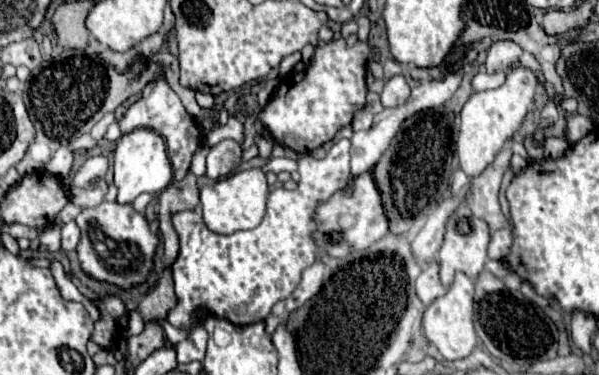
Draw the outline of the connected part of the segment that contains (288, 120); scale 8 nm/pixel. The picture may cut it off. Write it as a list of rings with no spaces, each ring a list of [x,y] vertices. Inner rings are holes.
[[[331,39],[317,45],[311,63],[303,71],[293,73],[273,93],[261,115],[261,123],[273,133],[277,143],[291,147],[295,153],[305,155],[319,149],[323,143],[331,141],[341,127],[351,125],[355,113],[365,107],[367,57],[369,45],[363,41],[351,47],[345,39]]]

